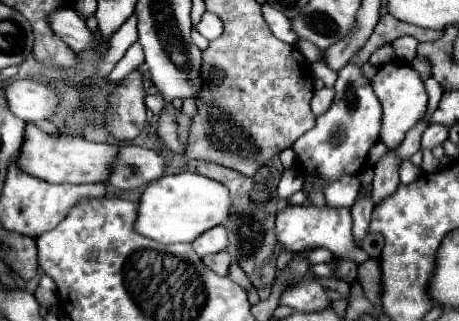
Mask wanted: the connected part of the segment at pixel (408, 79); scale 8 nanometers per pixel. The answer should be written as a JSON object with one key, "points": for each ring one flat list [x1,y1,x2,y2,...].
{"points":[[391,61,381,65,377,75,371,79,371,87,375,95,379,97,379,103,383,107,383,119,385,119,385,129,381,129,381,141,389,147,395,149,403,139,405,133,425,115,427,111,427,91,423,81,419,79,417,71,401,61]]}

